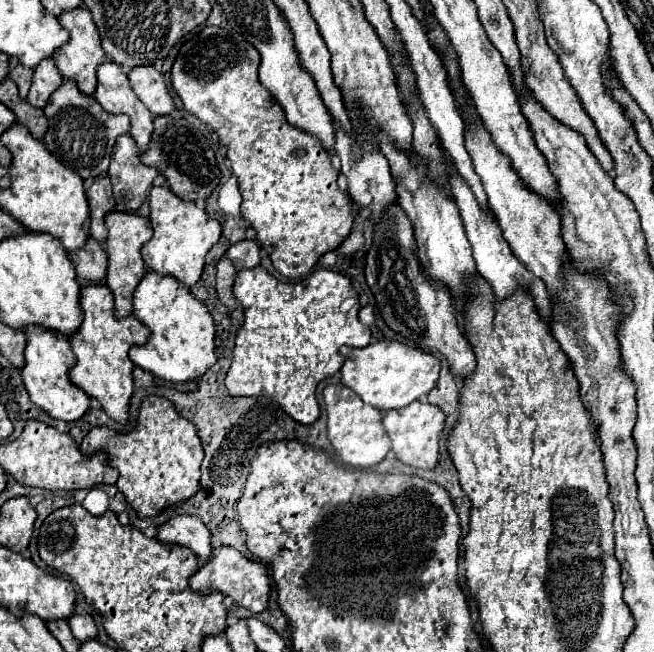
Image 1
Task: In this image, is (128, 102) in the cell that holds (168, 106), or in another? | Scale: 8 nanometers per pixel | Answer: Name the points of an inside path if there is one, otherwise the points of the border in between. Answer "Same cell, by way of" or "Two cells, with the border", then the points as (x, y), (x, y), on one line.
Two cells, with the border (129, 72), (128, 77), (130, 83), (132, 84), (132, 89), (136, 92), (138, 99), (140, 99), (140, 101), (144, 103), (144, 105), (155, 116)

